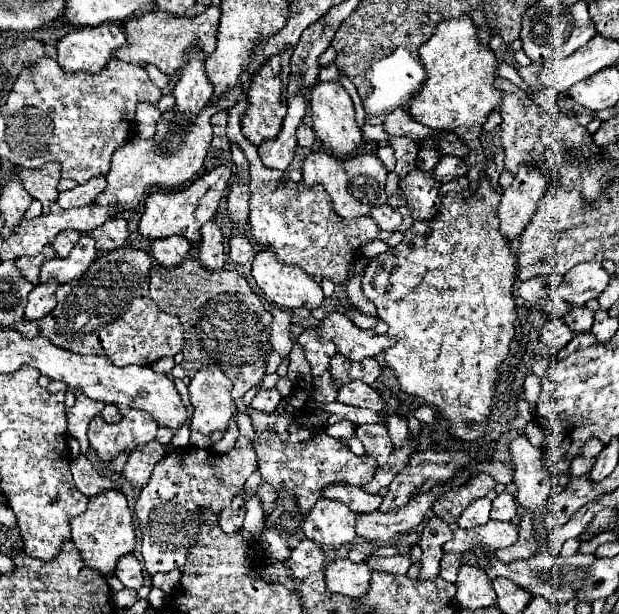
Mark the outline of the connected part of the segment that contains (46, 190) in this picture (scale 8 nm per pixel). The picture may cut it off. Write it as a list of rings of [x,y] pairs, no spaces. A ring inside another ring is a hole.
[[[47,162],[41,168],[25,168],[21,170],[19,178],[25,190],[31,194],[31,198],[43,204],[43,214],[45,214],[49,204],[55,202],[59,196],[57,184],[61,180],[61,166],[57,162]]]

